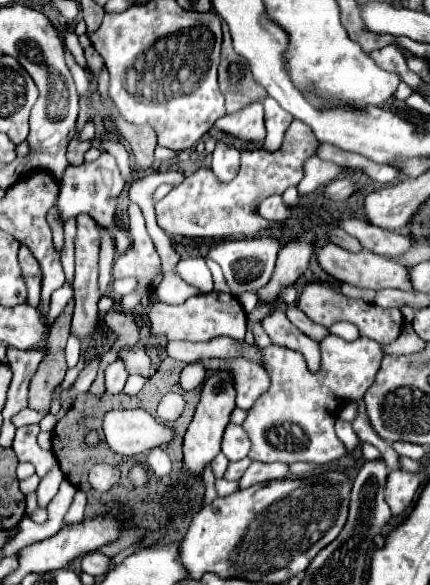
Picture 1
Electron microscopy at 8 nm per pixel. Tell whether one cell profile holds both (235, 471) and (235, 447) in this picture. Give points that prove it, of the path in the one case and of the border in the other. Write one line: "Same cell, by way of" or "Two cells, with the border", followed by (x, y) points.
Two cells, with the border (230, 461), (239, 461), (243, 460), (243, 458), (248, 457)

